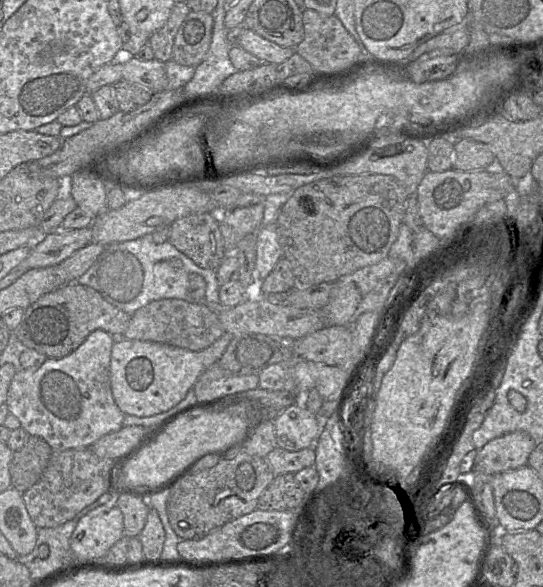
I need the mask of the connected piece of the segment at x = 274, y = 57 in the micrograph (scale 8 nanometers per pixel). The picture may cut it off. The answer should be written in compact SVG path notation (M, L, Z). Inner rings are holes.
M243 28L238 45L260 59L263 63L278 65L290 58L295 50L285 48L271 42L249 28Z

